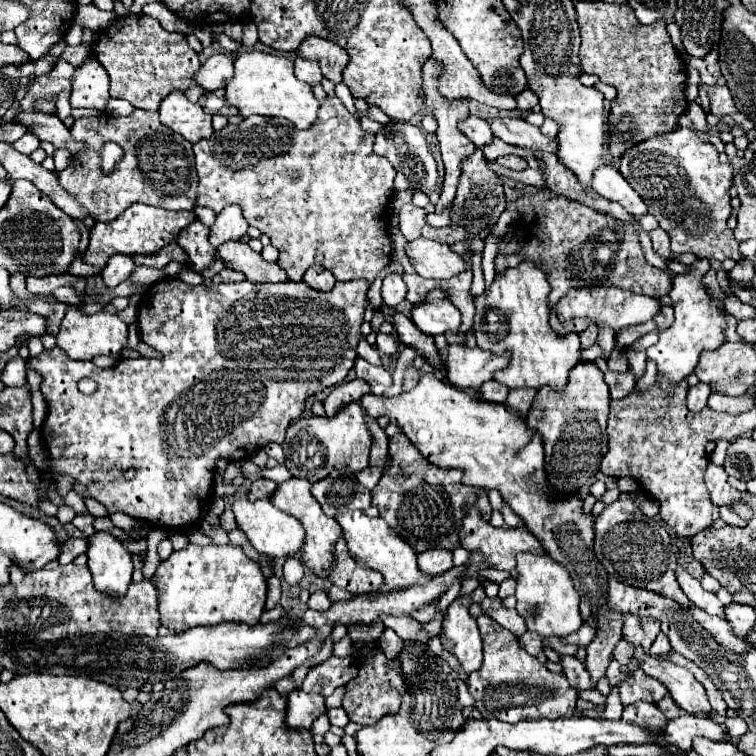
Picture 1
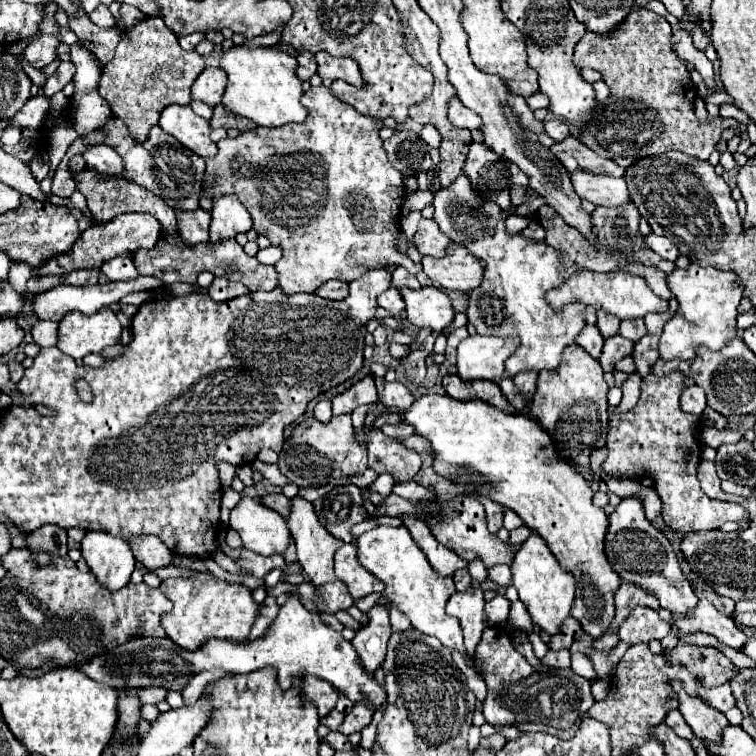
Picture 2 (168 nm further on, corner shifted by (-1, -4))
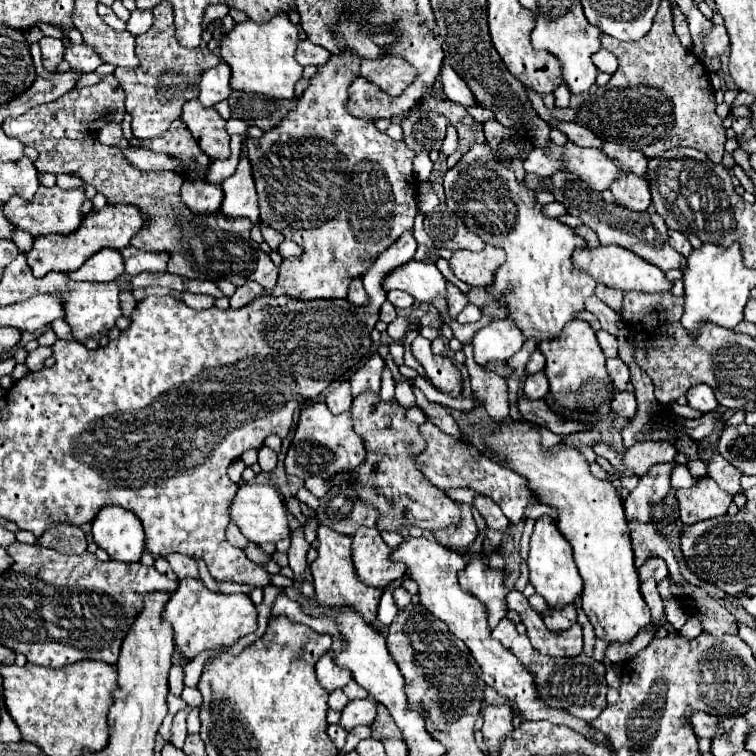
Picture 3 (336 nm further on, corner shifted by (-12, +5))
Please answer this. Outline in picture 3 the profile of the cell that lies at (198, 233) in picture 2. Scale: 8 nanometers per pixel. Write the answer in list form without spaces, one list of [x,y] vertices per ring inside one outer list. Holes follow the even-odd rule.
[[[184,182],[182,186],[182,202],[194,212],[194,214],[216,214],[220,212],[222,204],[222,188],[214,186],[210,182]]]

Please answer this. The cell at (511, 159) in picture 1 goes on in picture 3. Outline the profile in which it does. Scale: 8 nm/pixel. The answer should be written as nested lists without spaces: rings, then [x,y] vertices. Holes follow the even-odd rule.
[[[566,144],[566,146],[552,146],[552,148],[548,148],[548,150],[542,150],[542,148],[534,148],[530,154],[528,154],[528,158],[524,160],[524,170],[526,172],[534,172],[534,174],[538,174],[538,176],[550,176],[552,172],[556,172],[556,170],[560,170],[560,168],[568,168],[570,172],[574,172],[574,174],[578,174],[592,190],[596,190],[596,192],[604,192],[604,190],[608,190],[610,186],[612,186],[612,182],[622,174],[620,172],[620,168],[612,162],[612,160],[608,160],[598,148],[580,148],[580,146],[574,146],[574,144]]]

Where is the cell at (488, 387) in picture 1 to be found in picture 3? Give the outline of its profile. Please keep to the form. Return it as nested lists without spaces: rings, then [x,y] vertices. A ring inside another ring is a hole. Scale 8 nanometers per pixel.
[[[538,372],[538,374],[532,374],[526,378],[524,382],[524,394],[530,398],[530,400],[540,400],[548,394],[548,380],[546,380],[546,374],[544,372]]]

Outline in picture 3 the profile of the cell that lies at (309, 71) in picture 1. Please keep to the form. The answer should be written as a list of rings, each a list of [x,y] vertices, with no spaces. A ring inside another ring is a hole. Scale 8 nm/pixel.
[[[302,40],[300,48],[296,52],[296,60],[300,66],[324,66],[330,60],[330,52],[310,40]]]

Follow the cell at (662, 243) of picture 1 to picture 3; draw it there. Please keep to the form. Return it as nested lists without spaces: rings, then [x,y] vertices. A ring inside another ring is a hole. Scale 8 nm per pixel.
[[[670,230],[668,234],[670,234],[668,242],[670,242],[670,246],[672,246],[674,250],[678,250],[682,256],[688,256],[688,254],[692,252],[692,246],[690,246],[688,238],[686,238],[682,232],[674,232],[674,230]]]

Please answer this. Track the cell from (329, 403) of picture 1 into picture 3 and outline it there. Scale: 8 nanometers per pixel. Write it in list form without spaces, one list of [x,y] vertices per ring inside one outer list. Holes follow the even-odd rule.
[[[374,354],[352,378],[350,378],[350,388],[352,388],[352,396],[358,396],[362,392],[380,392],[380,378],[382,378],[382,370],[384,370],[384,360]]]

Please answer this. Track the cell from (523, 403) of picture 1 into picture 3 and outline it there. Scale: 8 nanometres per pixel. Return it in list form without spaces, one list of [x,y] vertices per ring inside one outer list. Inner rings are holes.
[[[534,350],[534,354],[530,356],[530,360],[526,364],[526,374],[536,374],[540,370],[544,370],[544,356],[540,350]]]

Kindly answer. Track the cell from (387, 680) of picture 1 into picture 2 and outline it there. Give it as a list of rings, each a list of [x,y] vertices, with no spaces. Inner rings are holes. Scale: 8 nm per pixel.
[[[355,703],[355,707],[345,715],[343,723],[339,725],[339,733],[343,735],[351,735],[351,733],[357,733],[361,731],[363,727],[367,727],[371,723],[371,717],[373,717],[373,707],[371,705],[365,705],[365,703]]]

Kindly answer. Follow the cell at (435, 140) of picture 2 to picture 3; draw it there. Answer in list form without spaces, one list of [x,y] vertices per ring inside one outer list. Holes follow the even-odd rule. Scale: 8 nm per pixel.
[[[448,124],[450,128],[448,128],[448,132],[446,132],[446,138],[444,138],[444,144],[442,144],[442,154],[446,154],[446,156],[450,156],[456,148],[458,148],[458,134],[456,134],[456,128],[452,126],[452,124]]]

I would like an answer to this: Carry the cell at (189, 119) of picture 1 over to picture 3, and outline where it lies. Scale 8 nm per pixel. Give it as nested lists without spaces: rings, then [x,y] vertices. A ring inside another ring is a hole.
[[[188,100],[180,118],[210,158],[230,156],[230,136],[224,130],[226,120],[214,108],[204,108],[200,100]]]

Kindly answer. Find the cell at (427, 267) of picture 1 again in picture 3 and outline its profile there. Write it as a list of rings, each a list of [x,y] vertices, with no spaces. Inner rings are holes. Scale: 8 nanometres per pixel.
[[[486,246],[480,252],[454,250],[448,264],[458,280],[474,286],[488,286],[494,280],[494,272],[505,259],[505,252],[501,248]]]

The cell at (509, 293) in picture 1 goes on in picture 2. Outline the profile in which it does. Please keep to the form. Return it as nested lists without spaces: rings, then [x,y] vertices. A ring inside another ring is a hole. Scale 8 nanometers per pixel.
[[[465,173],[453,185],[435,193],[433,207],[433,219],[441,225],[441,231],[485,263],[483,283],[471,291],[467,307],[467,319],[475,325],[477,333],[521,339],[519,351],[505,363],[511,377],[521,371],[555,371],[563,349],[585,327],[585,305],[565,305],[565,309],[555,311],[545,301],[545,293],[563,281],[561,255],[545,241],[527,239],[521,233],[507,233],[501,207],[493,205],[493,201],[479,199]]]

